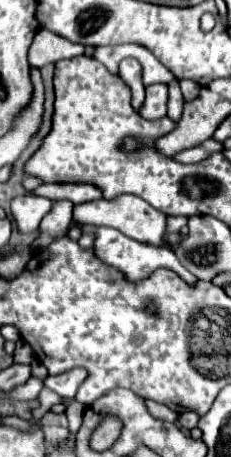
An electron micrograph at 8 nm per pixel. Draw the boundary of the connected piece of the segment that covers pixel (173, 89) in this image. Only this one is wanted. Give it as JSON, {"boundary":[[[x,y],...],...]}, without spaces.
{"boundary":[[[174,80],[168,84],[168,103],[167,103],[167,115],[176,123],[182,116],[184,105],[183,95],[180,89],[179,81]]]}

